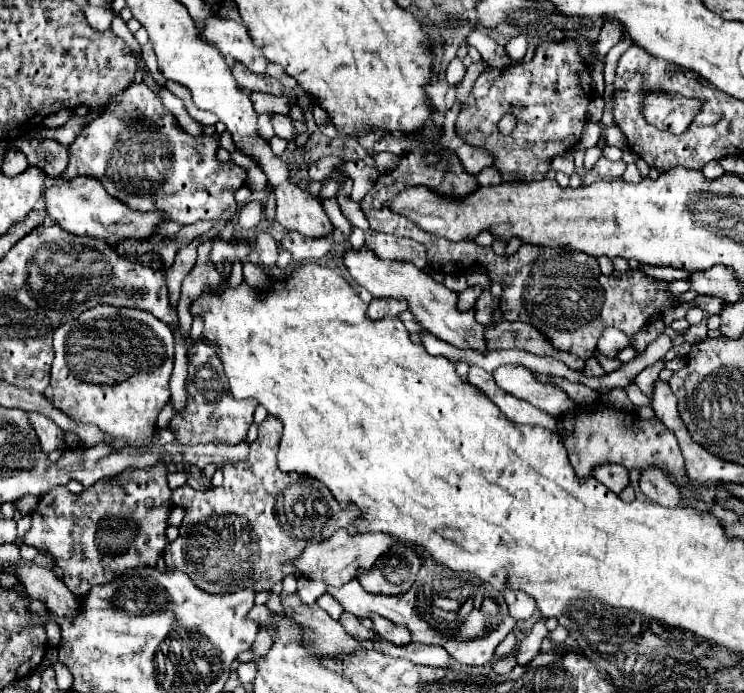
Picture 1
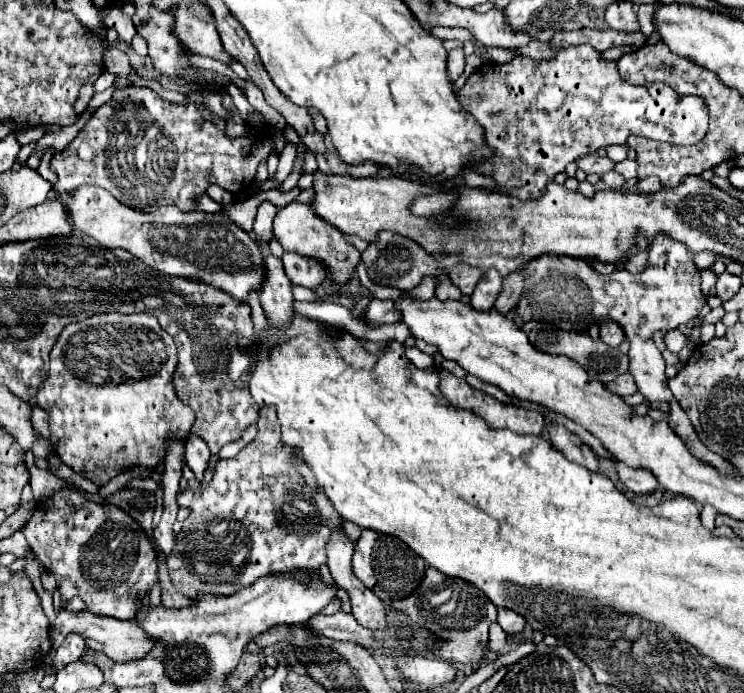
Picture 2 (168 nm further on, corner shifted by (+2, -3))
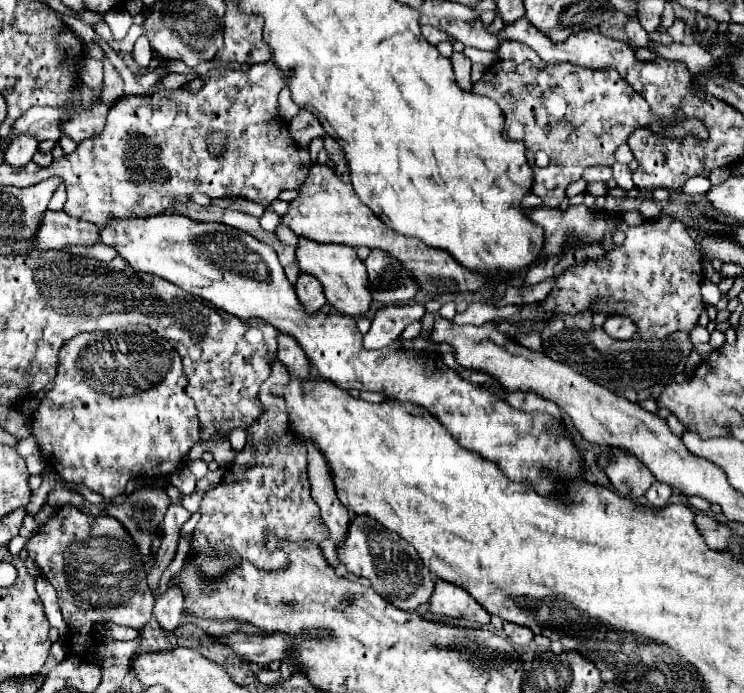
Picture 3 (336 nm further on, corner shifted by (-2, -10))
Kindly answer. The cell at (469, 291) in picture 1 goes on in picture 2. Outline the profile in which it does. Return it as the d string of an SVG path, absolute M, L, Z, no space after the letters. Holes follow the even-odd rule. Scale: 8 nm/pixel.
M488 272L488 280L480 280L476 290L472 292L472 306L478 310L492 310L496 298L502 292L502 278L498 272Z

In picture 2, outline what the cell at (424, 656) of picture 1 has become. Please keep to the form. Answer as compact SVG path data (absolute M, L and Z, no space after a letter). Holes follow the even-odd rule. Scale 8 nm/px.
M336 612L336 614L316 614L312 616L308 622L300 624L304 630L308 630L314 636L324 636L324 638L332 638L332 640L350 640L356 642L364 648L376 650L376 640L372 636L372 632L364 626L360 626L356 622L354 616L346 614L346 612Z

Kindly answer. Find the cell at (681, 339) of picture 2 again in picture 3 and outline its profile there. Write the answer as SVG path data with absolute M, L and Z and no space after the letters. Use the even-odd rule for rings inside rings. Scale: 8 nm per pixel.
M696 325L696 327L690 331L690 339L692 339L692 345L696 347L696 345L700 345L700 343L708 343L710 333L708 333L708 329L706 329L706 327Z

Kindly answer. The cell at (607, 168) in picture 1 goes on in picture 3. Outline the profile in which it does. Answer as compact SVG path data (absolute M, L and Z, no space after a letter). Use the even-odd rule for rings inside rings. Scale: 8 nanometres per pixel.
M588 167L582 175L584 181L604 181L608 183L612 179L612 167Z

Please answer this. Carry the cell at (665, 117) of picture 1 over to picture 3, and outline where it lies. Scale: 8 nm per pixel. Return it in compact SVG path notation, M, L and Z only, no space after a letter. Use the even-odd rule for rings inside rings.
M498 61L492 65L478 83L472 85L474 95L486 95L498 103L502 109L506 121L518 121L524 125L524 145L528 151L546 151L550 157L548 167L540 169L534 163L530 163L534 171L534 185L532 193L542 199L544 205L548 207L558 207L562 199L566 197L566 187L574 181L578 181L584 173L586 167L592 165L612 165L614 163L614 151L628 141L628 137L638 129L638 127L650 127L654 133L664 135L668 139L684 139L684 135L696 135L696 139L708 139L708 131L700 119L686 117L684 111L676 109L666 121L658 121L656 113L650 111L650 105L646 103L644 97L640 97L616 71L612 69L588 69L580 67L576 63L558 63L558 65L546 65L544 69L536 69L530 63L508 63L508 61Z

